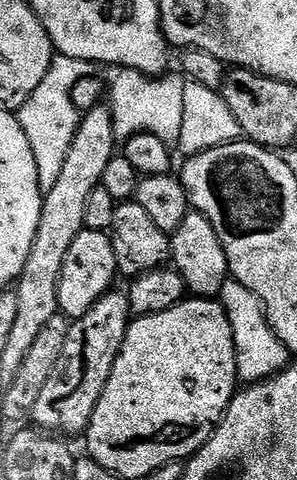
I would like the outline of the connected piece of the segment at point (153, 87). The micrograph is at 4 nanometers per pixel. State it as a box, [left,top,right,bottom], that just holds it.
[94,62,187,146]

